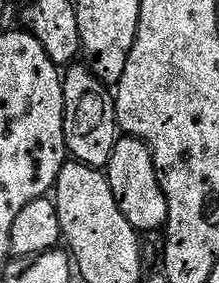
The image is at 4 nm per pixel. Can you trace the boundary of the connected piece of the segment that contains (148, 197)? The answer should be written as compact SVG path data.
M119 138L104 172L110 180L112 193L118 199L121 212L137 232L161 232L165 228L168 221L168 201L164 197L164 189L154 168L152 153L141 139Z

